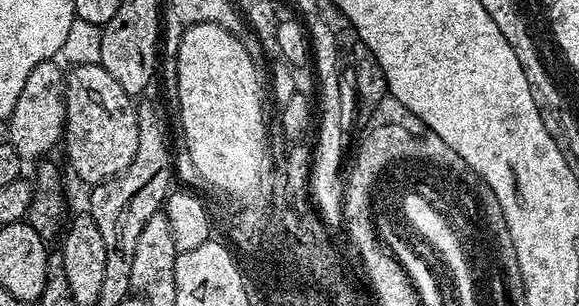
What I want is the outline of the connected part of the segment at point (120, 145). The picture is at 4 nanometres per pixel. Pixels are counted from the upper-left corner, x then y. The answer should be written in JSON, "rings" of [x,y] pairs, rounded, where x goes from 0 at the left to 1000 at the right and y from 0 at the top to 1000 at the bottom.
{"rings":[[[135,206],[112,248],[109,493],[111,480],[128,565],[152,605],[214,572],[240,487],[240,395],[231,327],[173,206]]]}

